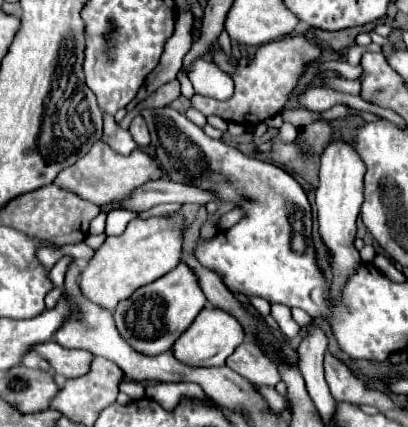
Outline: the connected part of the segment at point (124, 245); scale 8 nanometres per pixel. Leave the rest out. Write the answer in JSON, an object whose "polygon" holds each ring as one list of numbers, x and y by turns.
{"polygon":[[181,215,133,219,127,225,125,233,107,237,81,273,79,287,83,295,95,301,97,305,113,311,117,303,129,297,135,289,175,269,183,253,183,223,185,219]]}

